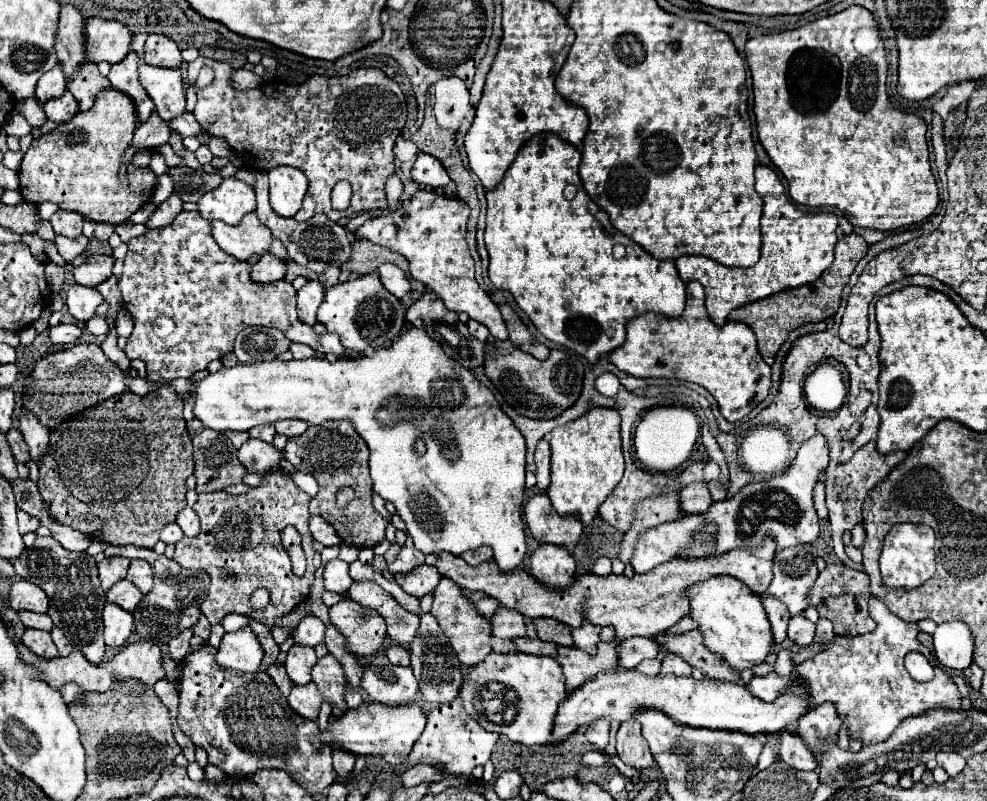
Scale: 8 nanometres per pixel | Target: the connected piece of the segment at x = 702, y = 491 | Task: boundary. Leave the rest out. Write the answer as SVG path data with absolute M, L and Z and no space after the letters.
M705 481L691 483L689 487L681 489L681 507L683 507L683 513L689 513L689 515L705 513L705 511L709 511L711 503L713 503L713 499L709 495L709 489L707 489Z

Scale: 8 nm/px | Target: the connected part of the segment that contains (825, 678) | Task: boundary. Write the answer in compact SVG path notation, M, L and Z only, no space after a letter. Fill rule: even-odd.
M875 595L869 599L869 613L877 623L875 631L859 637L835 635L825 651L797 665L791 675L781 677L777 673L769 673L767 677L753 677L753 681L747 685L749 693L765 703L773 703L789 685L799 681L809 693L811 707L831 701L837 707L837 715L847 721L847 735L851 739L859 739L863 745L885 741L907 717L917 717L937 707L959 711L961 693L953 679L937 663L935 655L917 641L917 625L901 621ZM909 651L925 655L925 659L935 665L935 675L931 681L915 681L907 673L903 659Z

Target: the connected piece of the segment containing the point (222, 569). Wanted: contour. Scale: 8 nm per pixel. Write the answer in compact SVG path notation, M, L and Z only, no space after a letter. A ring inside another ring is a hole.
M269 473L269 475L263 475L263 481L261 485L249 489L247 493L243 495L227 495L223 491L217 491L217 493L201 493L197 503L193 505L193 509L197 511L199 519L201 519L201 533L197 537L183 537L177 545L175 545L175 561L185 567L185 569L201 569L201 571L207 571L211 575L211 589L209 589L209 595L207 599L203 601L201 605L201 613L209 619L211 625L217 625L225 615L229 613L241 613L241 615L253 615L257 617L263 625L267 625L269 629L273 627L273 623L287 615L295 605L299 605L307 595L309 595L309 587L313 585L313 573L315 573L315 567L313 567L313 547L311 547L311 533L307 529L307 573L303 577L295 577L291 573L291 561L289 561L289 555L287 551L283 549L281 545L281 531L283 527L287 525L293 525L293 527L307 527L307 519L309 519L309 501L311 497L301 491L293 479L289 475L281 475L281 473ZM223 573L229 573L235 577L235 583L231 587L225 587L225 581L221 581L221 575ZM255 589L267 589L269 591L269 605L265 609L253 609L249 605L249 597L253 595Z

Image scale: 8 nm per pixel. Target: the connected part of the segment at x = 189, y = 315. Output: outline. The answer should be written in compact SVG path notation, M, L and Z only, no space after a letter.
M181 211L173 223L161 229L147 231L141 237L135 237L127 243L129 251L125 255L125 267L119 279L119 289L123 293L123 307L133 317L133 333L127 339L125 355L129 359L141 359L147 365L147 381L173 381L177 377L189 379L193 373L207 369L213 359L221 359L225 353L233 351L233 341L237 333L249 325L263 325L279 329L291 343L309 345L313 351L325 355L335 353L345 355L343 345L337 335L325 333L317 335L311 325L305 325L297 317L295 289L289 281L281 279L271 285L253 283L249 277L251 265L239 261L215 243L207 231L207 221L201 219L199 211Z

